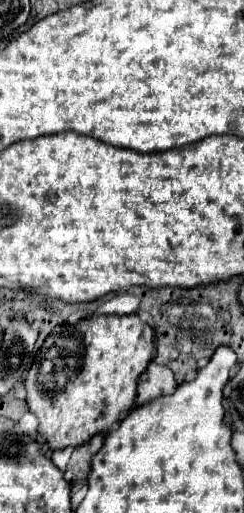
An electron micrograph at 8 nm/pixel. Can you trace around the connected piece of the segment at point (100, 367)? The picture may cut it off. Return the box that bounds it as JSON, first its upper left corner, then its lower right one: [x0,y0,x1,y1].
[25,315,153,451]

